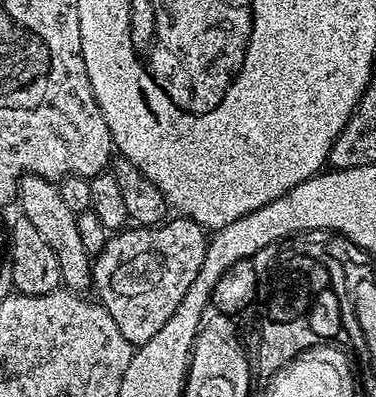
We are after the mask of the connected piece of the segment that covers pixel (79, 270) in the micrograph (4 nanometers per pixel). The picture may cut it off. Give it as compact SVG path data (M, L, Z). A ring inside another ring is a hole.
M24 176L17 193L18 203L23 203L21 215L37 228L45 242L56 252L57 264L60 266L62 287L68 290L87 290L92 287L92 257L88 256L85 246L81 246L81 238L77 235L77 213L65 206L59 193L58 183L40 176ZM87 288L87 289L83 289Z

